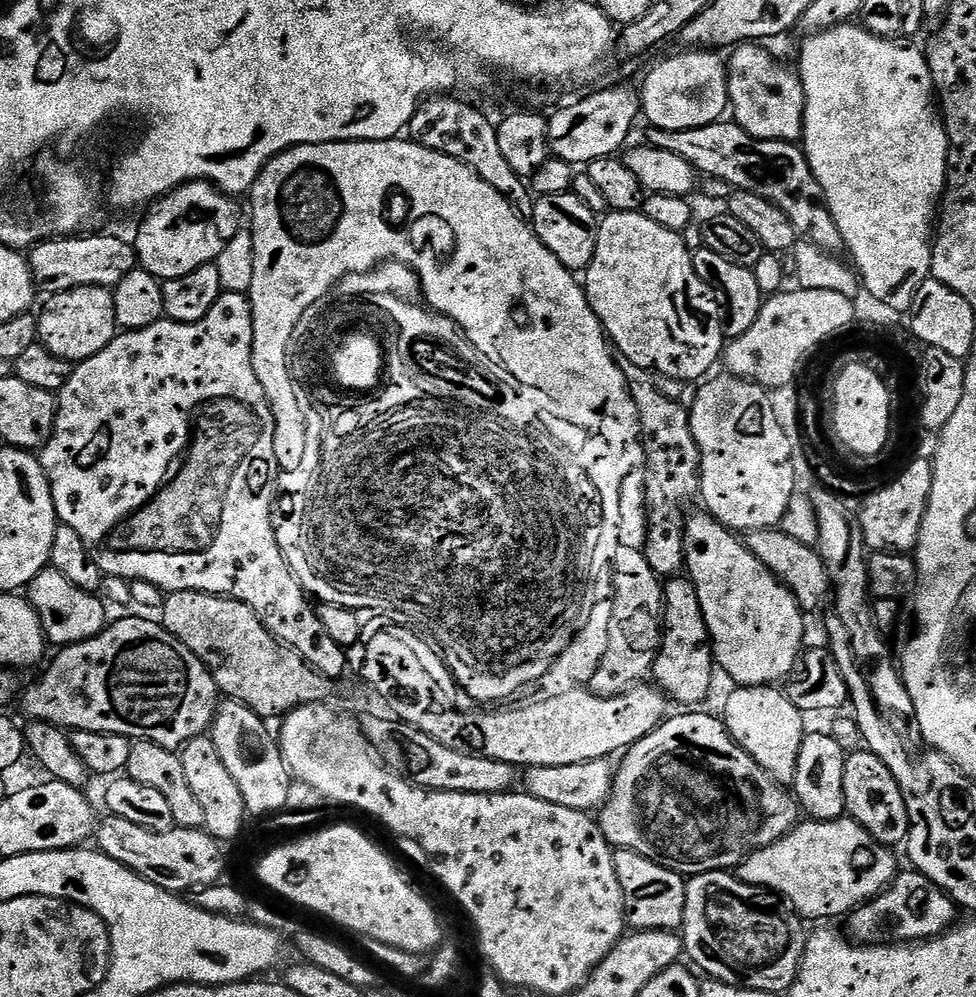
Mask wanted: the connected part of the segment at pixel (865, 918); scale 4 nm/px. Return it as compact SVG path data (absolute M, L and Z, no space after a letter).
M915 870L901 871L879 896L860 905L847 917L846 932L853 941L862 944L911 944L947 932L957 923L956 912L956 901L933 880Z

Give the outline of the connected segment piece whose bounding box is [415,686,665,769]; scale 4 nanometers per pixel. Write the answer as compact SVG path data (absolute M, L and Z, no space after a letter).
M633 686L619 696L601 698L589 690L577 690L565 694L563 699L549 702L544 706L530 708L526 712L512 713L506 716L448 716L448 720L436 720L432 716L432 724L419 724L415 729L424 732L430 738L442 742L442 746L450 746L450 750L472 752L476 756L494 758L502 762L510 762L525 769L538 766L570 766L587 760L599 760L602 754L612 754L615 748L627 749L635 740L641 740L646 733L659 725L664 712L663 695L658 694L655 687Z

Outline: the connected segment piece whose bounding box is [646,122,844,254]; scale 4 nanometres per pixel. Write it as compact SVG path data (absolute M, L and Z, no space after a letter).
M717 122L690 130L662 130L649 127L647 147L670 150L678 158L686 158L701 177L709 176L737 192L758 194L778 206L794 222L797 237L803 238L822 251L836 254L844 248L844 239L830 214L828 204L804 157L803 147L786 141L766 141L751 137L735 122Z

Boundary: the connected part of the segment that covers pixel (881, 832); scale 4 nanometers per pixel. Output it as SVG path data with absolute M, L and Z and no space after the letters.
M856 750L844 761L844 806L847 815L857 820L880 844L903 845L908 838L909 823L906 799L885 762L867 750Z

